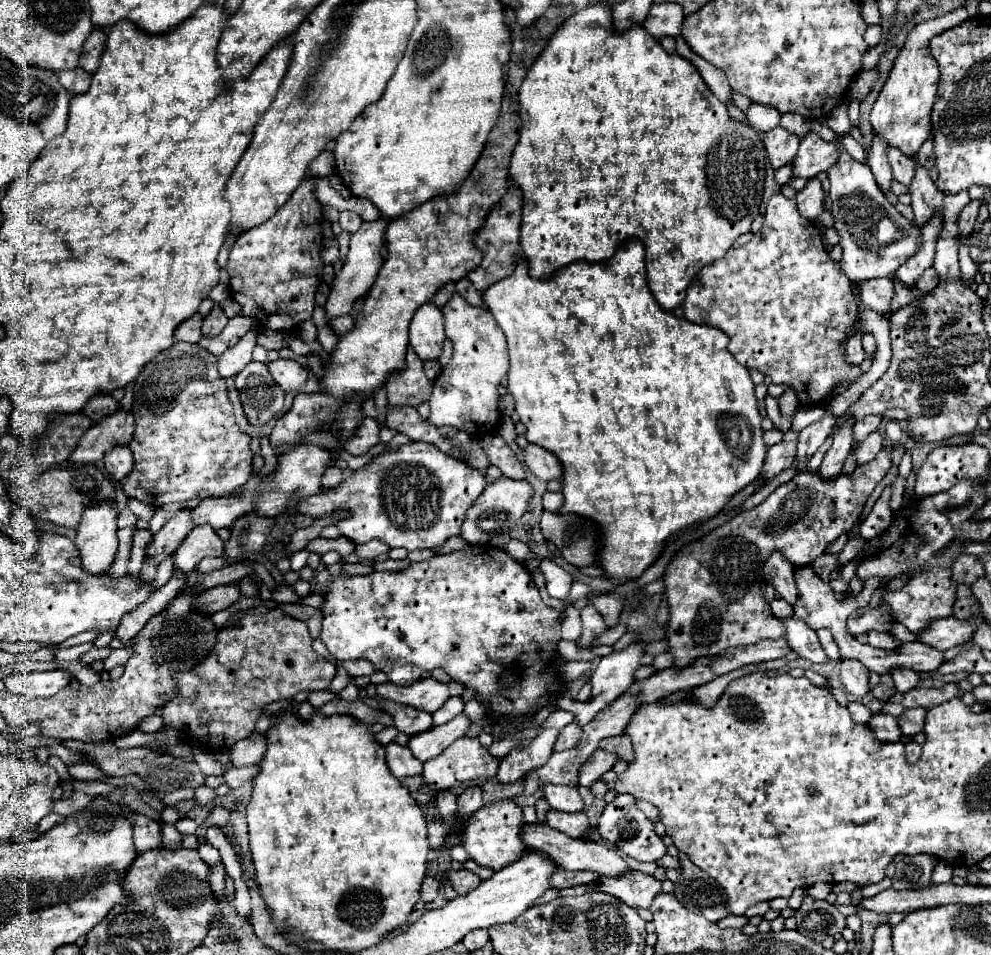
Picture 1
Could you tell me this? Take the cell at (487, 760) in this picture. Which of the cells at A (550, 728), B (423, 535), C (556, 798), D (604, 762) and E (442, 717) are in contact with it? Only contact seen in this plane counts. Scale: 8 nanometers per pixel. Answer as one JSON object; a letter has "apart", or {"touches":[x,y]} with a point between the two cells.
{"A":{"touches":[497,768]},"B":"apart","C":"apart","D":"apart","E":"apart"}

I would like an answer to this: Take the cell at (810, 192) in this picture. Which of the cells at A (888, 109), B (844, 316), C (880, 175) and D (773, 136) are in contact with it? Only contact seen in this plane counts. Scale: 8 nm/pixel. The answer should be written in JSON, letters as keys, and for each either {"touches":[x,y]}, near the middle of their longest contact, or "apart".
{"A":"apart","B":{"touches":[803,215]},"C":"apart","D":"apart"}

